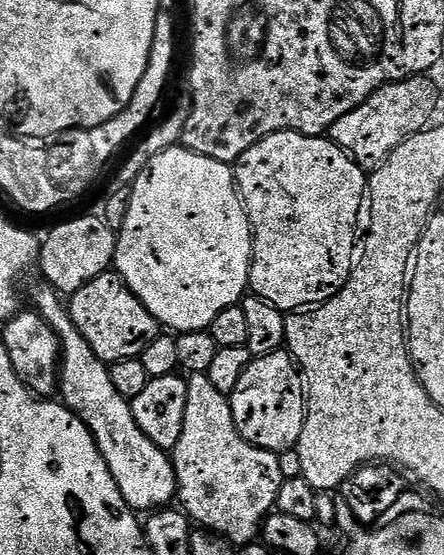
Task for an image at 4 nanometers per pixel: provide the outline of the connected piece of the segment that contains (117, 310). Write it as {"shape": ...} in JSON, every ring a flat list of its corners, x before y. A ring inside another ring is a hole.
{"shape":[[112,270,102,272,71,295,67,306,75,321,75,329,87,337,87,345,95,349,103,362,110,364,141,356,143,349,151,345,159,334,159,324,148,309,135,297,132,289]]}

